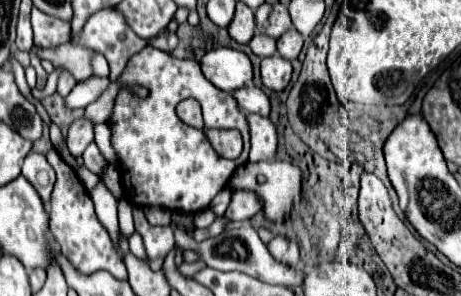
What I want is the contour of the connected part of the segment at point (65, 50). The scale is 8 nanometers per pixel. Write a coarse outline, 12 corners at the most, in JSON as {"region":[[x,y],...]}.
{"region":[[69,43],[33,49],[77,83],[95,75],[92,49]]}

